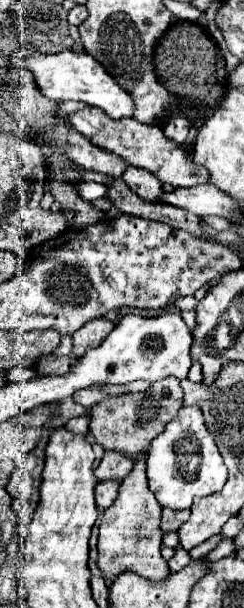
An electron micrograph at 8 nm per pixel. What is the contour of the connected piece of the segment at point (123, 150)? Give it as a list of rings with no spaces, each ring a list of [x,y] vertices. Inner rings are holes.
[[[84,108],[84,110],[72,112],[66,116],[66,122],[74,126],[74,130],[78,130],[84,138],[88,138],[94,146],[108,150],[112,154],[118,154],[130,166],[140,166],[144,170],[150,170],[160,182],[172,184],[174,188],[178,186],[190,188],[196,184],[204,184],[208,180],[208,172],[204,168],[194,168],[194,162],[190,160],[190,156],[178,144],[170,142],[164,136],[162,128],[158,126],[146,126],[136,122],[134,118],[112,120],[98,108]]]

